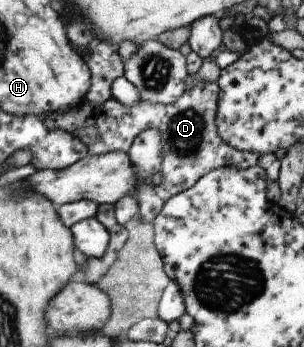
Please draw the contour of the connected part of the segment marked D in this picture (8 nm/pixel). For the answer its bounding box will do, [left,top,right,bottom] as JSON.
[86,82,260,197]

